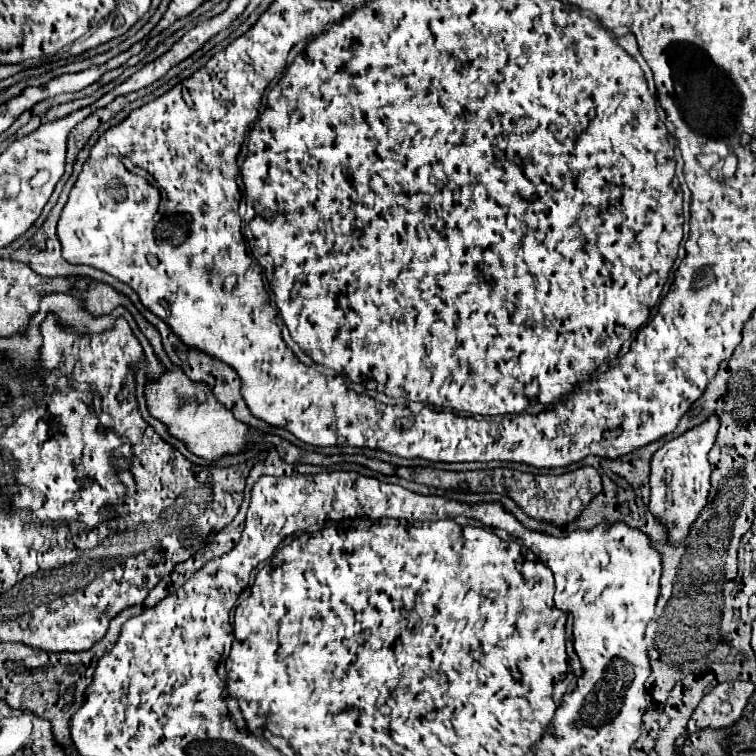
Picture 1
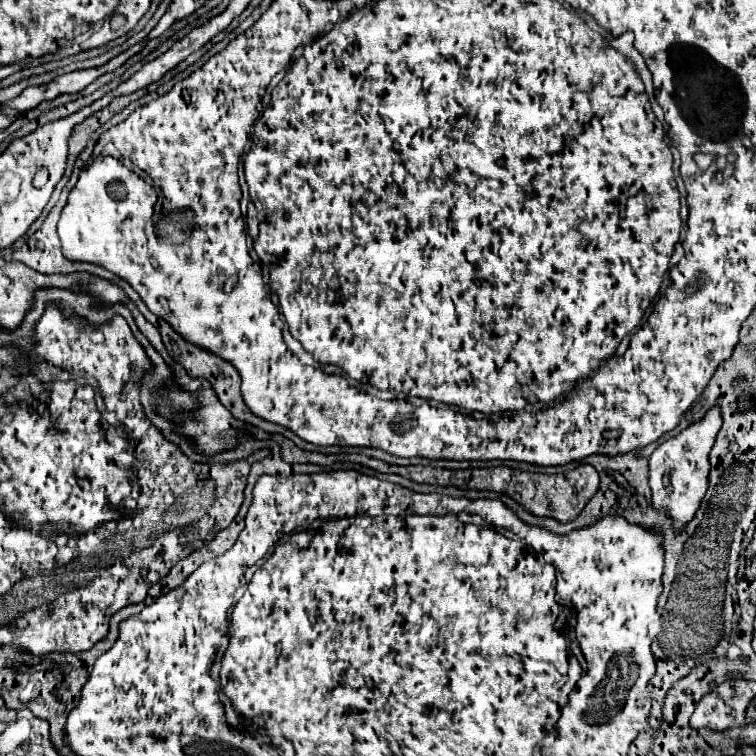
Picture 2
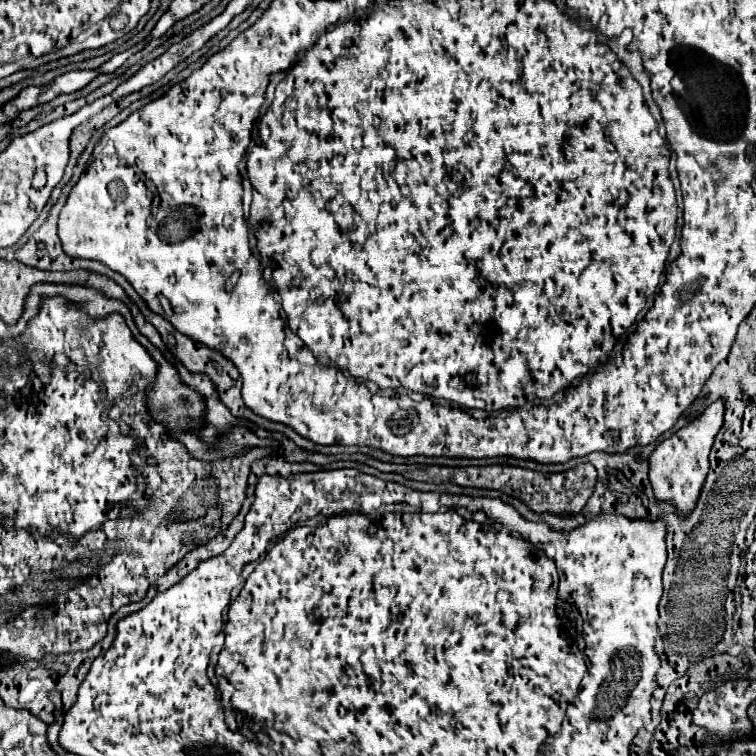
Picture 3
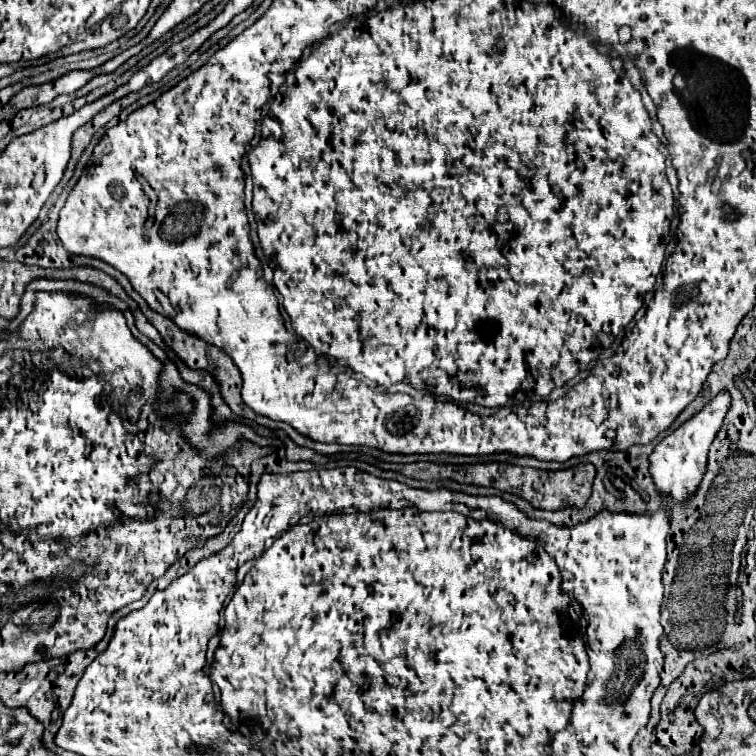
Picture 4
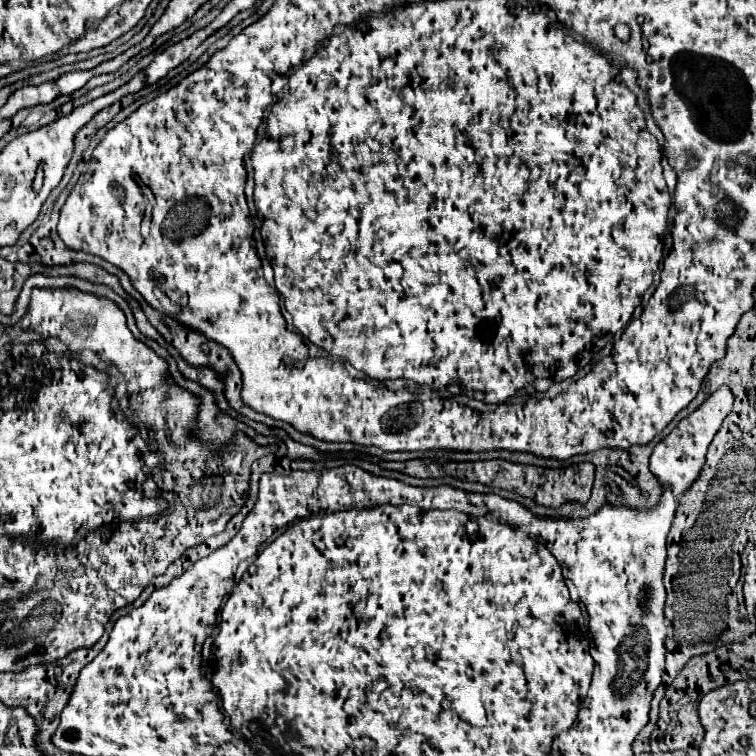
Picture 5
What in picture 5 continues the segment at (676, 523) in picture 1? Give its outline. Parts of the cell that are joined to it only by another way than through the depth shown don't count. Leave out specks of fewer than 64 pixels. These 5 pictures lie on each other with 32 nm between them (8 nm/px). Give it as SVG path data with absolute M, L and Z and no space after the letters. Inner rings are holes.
M728 388L716 390L696 412L692 412L662 442L656 444L656 448L650 456L650 472L656 476L656 480L662 486L668 486L676 498L682 496L698 480L704 460L706 460L706 450L708 450L714 434L722 426L724 418L732 410L732 402L734 402L734 398Z

